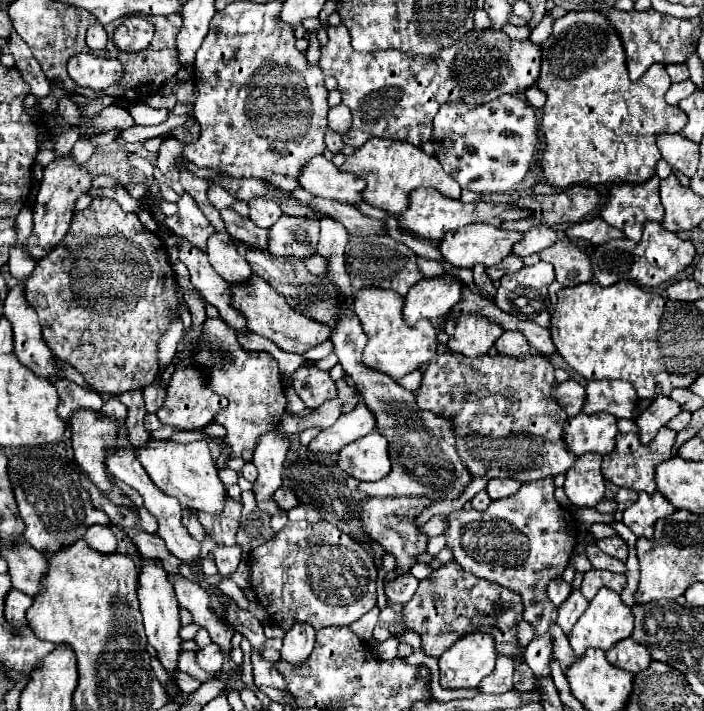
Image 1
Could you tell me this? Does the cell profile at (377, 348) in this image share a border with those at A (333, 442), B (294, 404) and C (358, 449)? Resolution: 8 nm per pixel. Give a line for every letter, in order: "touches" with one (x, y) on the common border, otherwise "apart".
A: apart
B: apart
C: apart

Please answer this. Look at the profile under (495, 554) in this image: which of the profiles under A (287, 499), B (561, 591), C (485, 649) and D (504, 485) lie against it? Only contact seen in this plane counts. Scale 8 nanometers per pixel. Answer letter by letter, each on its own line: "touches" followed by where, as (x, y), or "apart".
A: apart
B: touches (548, 595)
C: apart
D: touches (508, 496)

